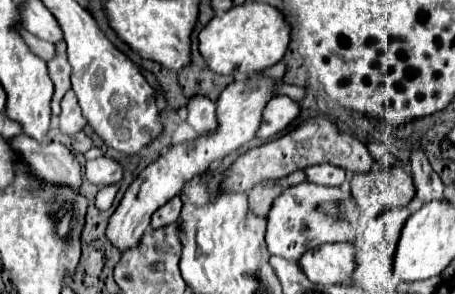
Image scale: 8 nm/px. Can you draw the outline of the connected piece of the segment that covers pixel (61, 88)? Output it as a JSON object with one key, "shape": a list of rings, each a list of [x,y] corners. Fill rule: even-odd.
{"shape":[[[63,41],[57,43],[57,57],[51,59],[47,65],[49,65],[49,77],[53,79],[53,85],[55,85],[55,93],[51,101],[51,117],[55,119],[59,115],[59,103],[63,95],[71,89],[71,65],[67,61]]]}

